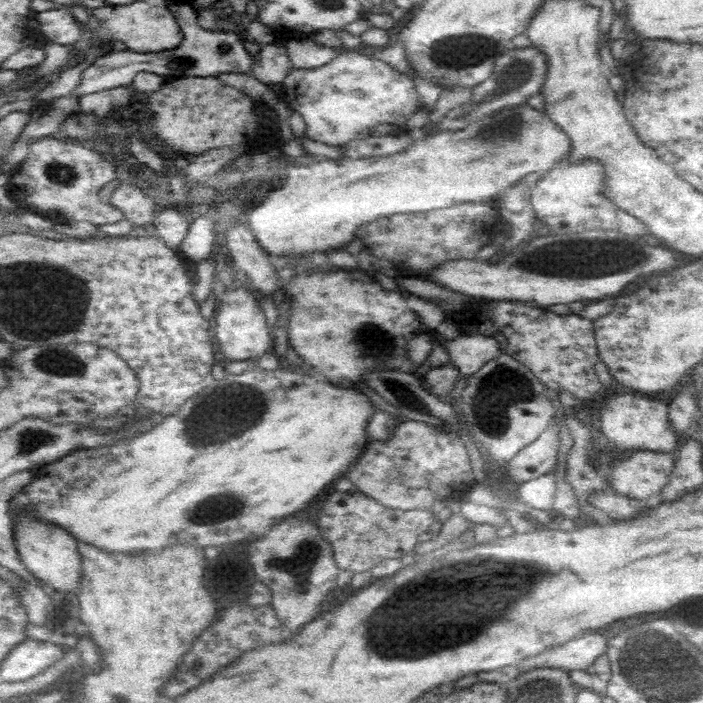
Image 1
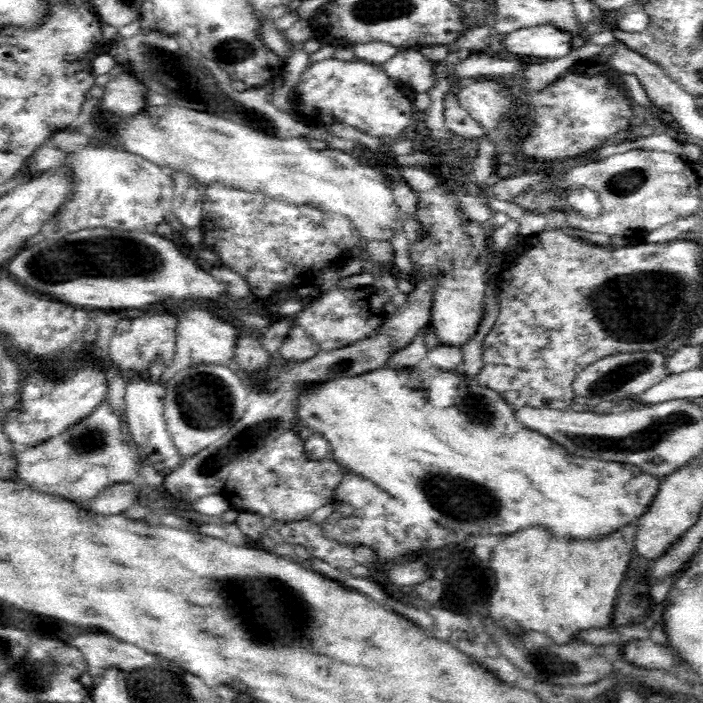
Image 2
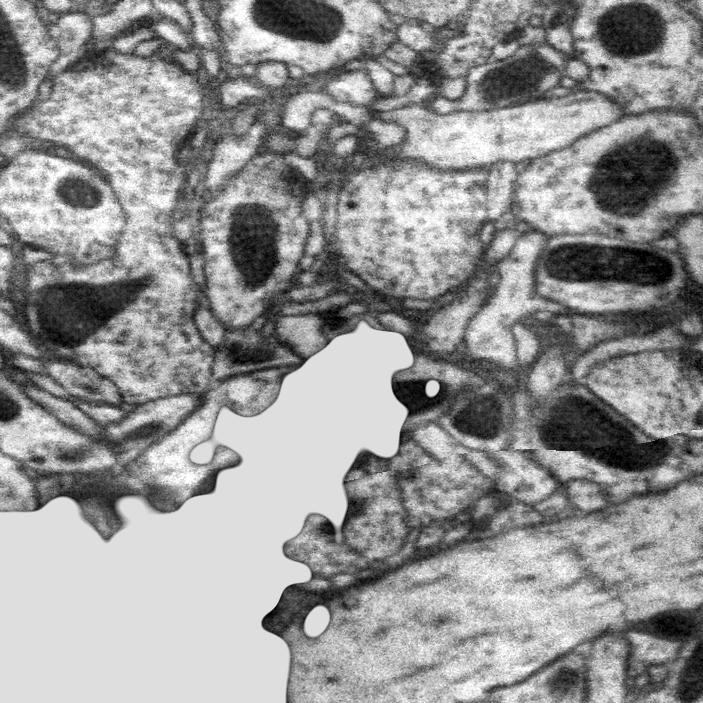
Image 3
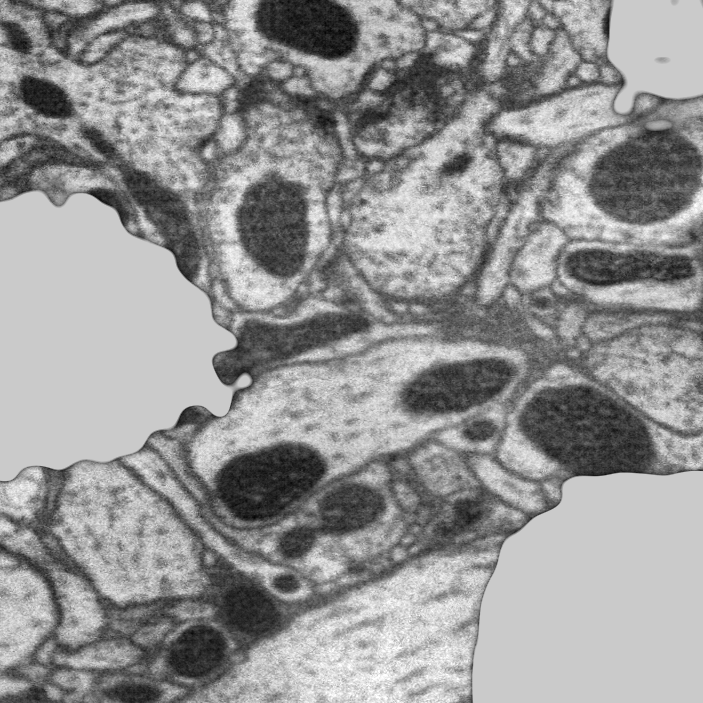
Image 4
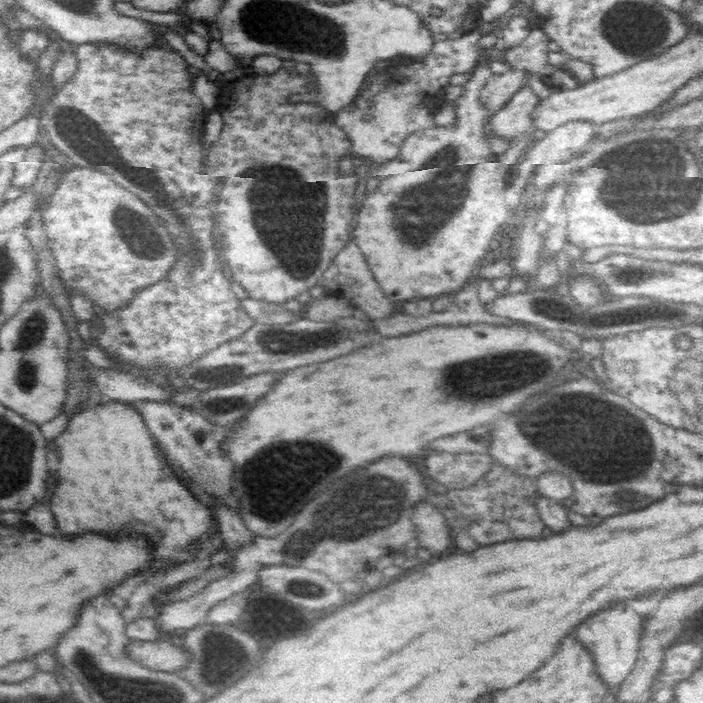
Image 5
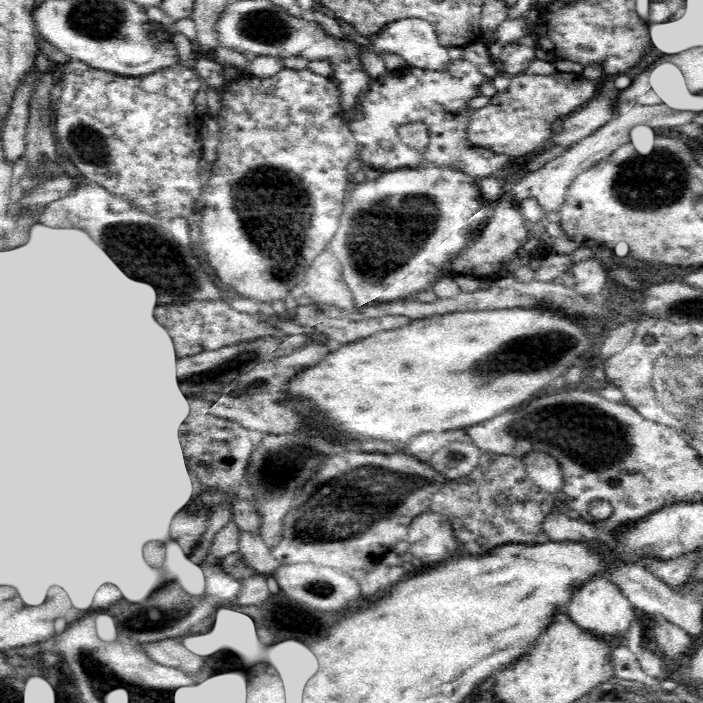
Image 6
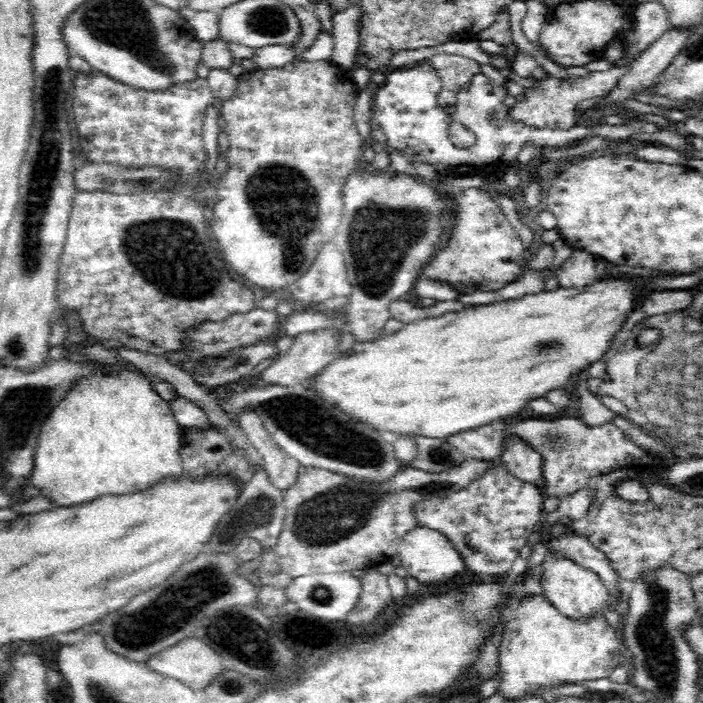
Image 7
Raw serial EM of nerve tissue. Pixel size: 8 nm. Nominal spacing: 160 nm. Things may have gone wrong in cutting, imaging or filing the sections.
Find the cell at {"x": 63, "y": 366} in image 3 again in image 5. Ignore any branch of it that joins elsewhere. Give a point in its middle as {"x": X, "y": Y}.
{"x": 196, "y": 444}

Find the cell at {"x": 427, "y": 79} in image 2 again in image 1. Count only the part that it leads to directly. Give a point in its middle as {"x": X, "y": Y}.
{"x": 307, "y": 53}

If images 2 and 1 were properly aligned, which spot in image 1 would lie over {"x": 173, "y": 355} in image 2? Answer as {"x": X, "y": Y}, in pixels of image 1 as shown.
{"x": 529, "y": 355}

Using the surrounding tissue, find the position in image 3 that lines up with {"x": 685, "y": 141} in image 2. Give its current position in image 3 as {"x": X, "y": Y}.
{"x": 3, "y": 143}

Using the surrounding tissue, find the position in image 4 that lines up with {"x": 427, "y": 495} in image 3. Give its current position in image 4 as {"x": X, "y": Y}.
{"x": 413, "y": 497}

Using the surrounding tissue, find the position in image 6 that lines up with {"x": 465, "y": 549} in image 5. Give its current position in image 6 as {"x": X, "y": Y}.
{"x": 463, "y": 542}

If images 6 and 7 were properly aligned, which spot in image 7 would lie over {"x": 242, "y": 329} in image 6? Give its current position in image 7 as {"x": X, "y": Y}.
{"x": 250, "y": 323}

